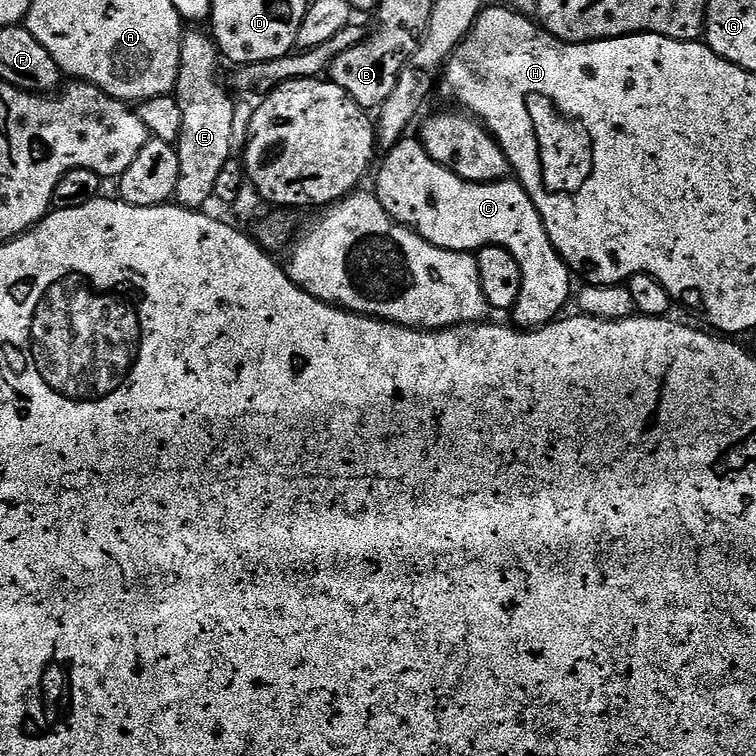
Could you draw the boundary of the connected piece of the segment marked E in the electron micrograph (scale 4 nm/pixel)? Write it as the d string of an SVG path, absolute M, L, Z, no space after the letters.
M188 30L184 33L180 73L176 92L182 110L182 130L176 141L178 154L178 186L175 203L181 208L200 210L204 203L214 196L214 182L228 160L233 159L232 123L238 115L238 108L228 97L229 89L220 85L220 64L222 57L215 40L207 31Z

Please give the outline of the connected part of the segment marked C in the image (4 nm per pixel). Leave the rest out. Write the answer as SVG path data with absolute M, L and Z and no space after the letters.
M416 138L399 140L393 148L387 149L384 161L381 159L380 173L376 176L374 194L391 220L406 228L415 230L426 242L436 248L445 248L448 252L477 253L481 248L501 248L506 250L518 262L522 270L522 290L511 313L511 323L520 330L543 328L553 323L573 299L574 273L568 263L554 250L546 234L546 226L538 214L532 199L515 179L505 178L495 184L471 184L460 176L455 176L448 168L442 167L428 156L428 151Z

